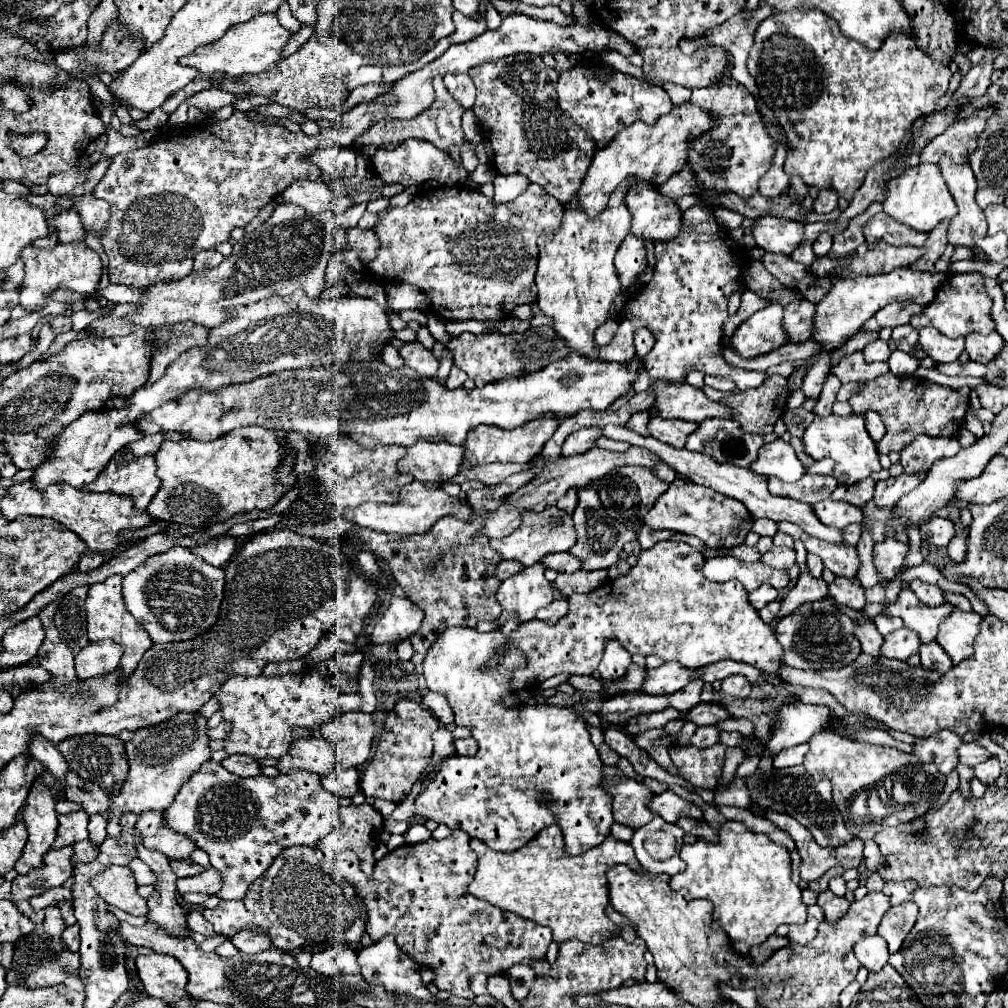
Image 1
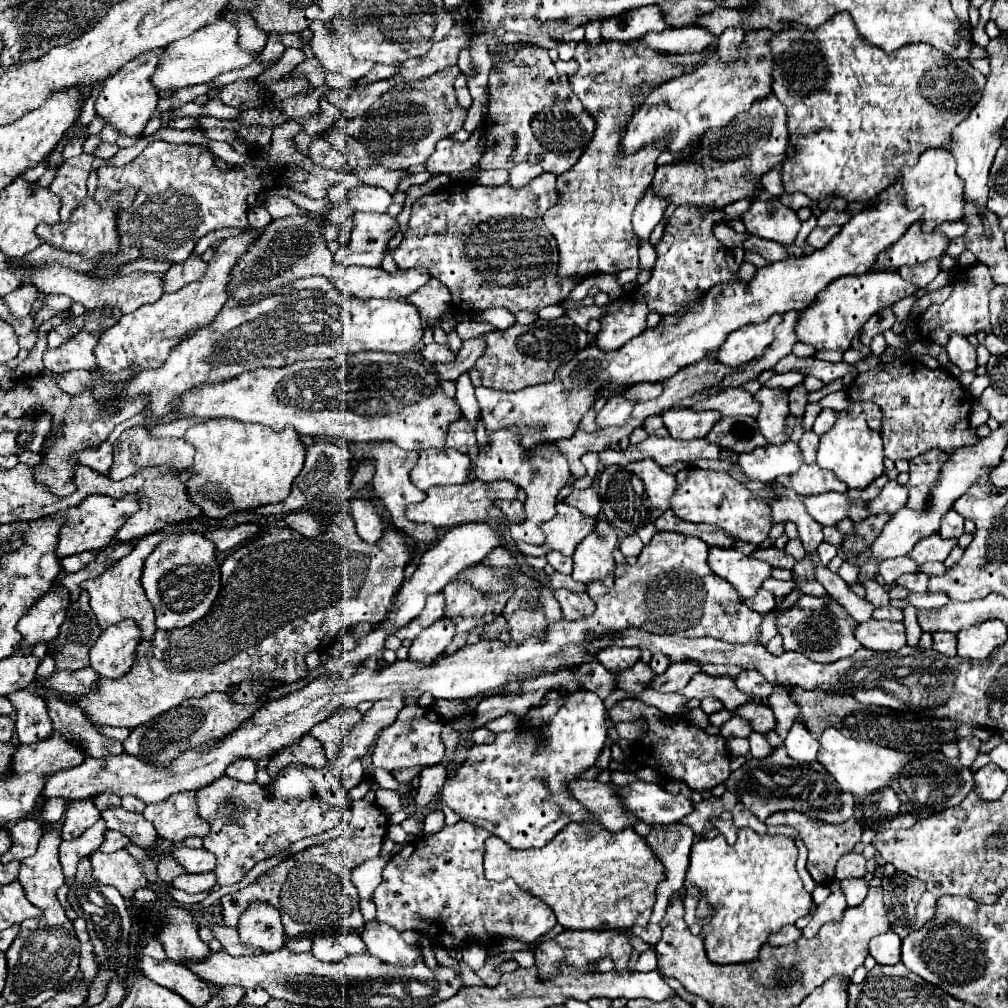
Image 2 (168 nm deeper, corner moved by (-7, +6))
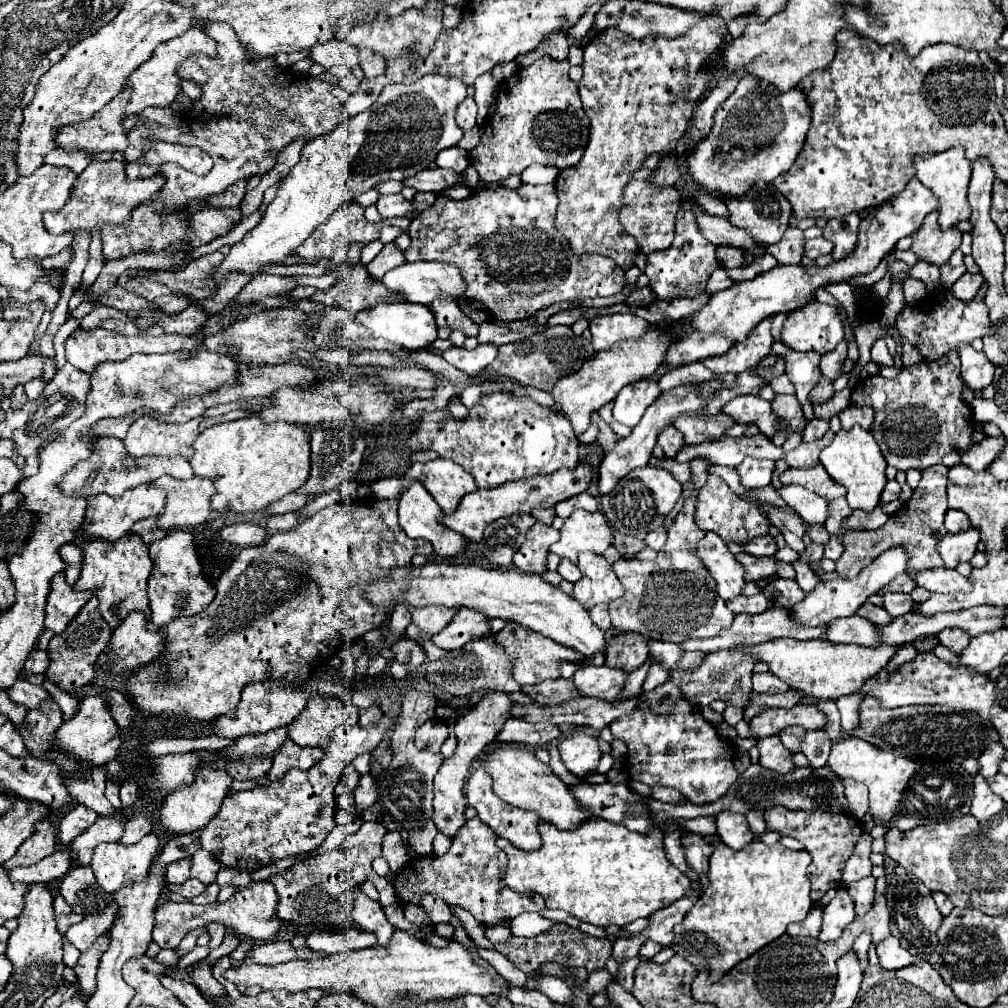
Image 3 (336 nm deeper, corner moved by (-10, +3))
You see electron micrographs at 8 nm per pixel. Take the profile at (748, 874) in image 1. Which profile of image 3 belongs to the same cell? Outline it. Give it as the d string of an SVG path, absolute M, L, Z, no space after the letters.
M759 840L741 850L731 850L723 842L715 844L709 860L709 888L701 900L685 914L681 926L673 928L671 950L699 970L707 970L717 982L735 964L783 936L791 922L801 922L809 908L807 866L811 856L805 850L789 850L781 844L767 846Z

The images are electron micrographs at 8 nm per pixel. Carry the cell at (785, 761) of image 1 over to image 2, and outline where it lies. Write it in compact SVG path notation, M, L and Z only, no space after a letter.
M798 719L794 721L792 729L788 731L784 745L786 745L788 755L796 761L802 761L802 763L812 763L816 759L816 753L820 747L820 743L808 733L808 729Z

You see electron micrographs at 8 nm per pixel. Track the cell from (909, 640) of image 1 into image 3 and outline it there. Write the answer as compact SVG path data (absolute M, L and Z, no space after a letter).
M861 616L831 620L825 628L825 640L833 644L861 644L861 646L881 644L881 636L877 636L875 626Z

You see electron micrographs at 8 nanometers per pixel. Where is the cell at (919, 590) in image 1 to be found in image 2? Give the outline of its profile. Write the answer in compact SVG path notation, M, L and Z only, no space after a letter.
M906 573L902 577L898 577L898 585L906 587L910 593L926 593L928 591L928 575L926 573Z

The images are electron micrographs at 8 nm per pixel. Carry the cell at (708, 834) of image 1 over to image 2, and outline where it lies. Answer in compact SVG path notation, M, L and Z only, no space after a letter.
M722 813L720 817L716 817L712 821L712 825L726 837L728 845L734 845L734 841L736 841L736 827L732 823L732 815L730 813Z

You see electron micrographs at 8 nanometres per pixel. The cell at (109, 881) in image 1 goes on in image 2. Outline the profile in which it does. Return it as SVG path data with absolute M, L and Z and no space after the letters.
M126 849L114 853L94 851L90 855L90 863L94 877L104 885L116 887L126 901L132 901L136 889L146 887L148 883L138 861Z

